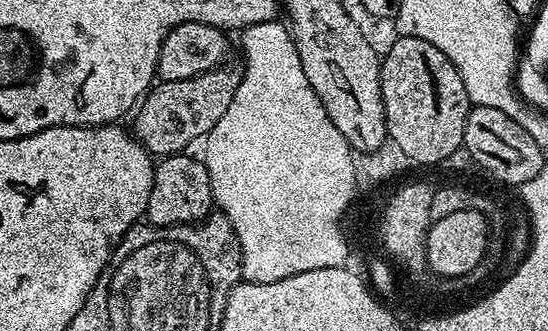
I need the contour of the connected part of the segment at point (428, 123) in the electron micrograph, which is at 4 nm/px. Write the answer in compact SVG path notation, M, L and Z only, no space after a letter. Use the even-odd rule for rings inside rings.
M402 35L394 38L389 52L384 52L381 60L381 96L385 110L385 124L389 137L400 143L400 148L413 165L433 163L441 165L454 158L464 141L464 126L467 123L471 104L467 97L467 89L463 89L463 77L455 69L455 65L441 52L431 45L431 41L423 41L419 37Z

